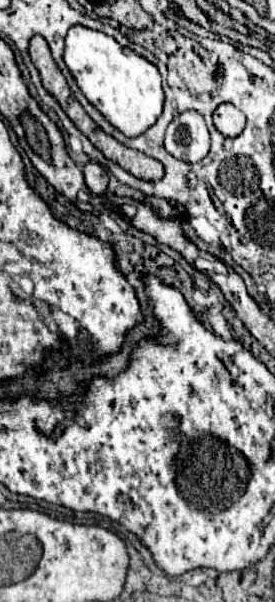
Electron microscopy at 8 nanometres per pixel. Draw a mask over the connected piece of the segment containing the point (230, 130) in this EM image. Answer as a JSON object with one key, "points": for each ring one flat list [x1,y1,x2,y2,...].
{"points":[[220,104,214,110,214,126,222,136,234,138,242,134,242,128,246,126,246,116,242,116,242,112,232,104]]}

